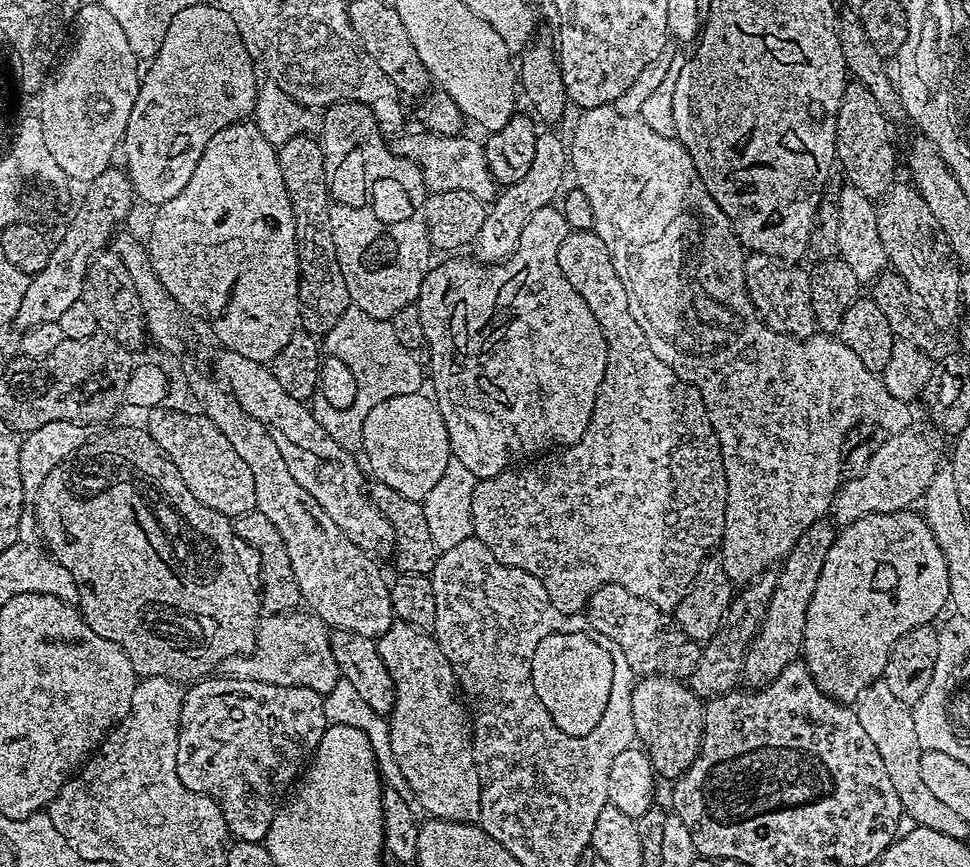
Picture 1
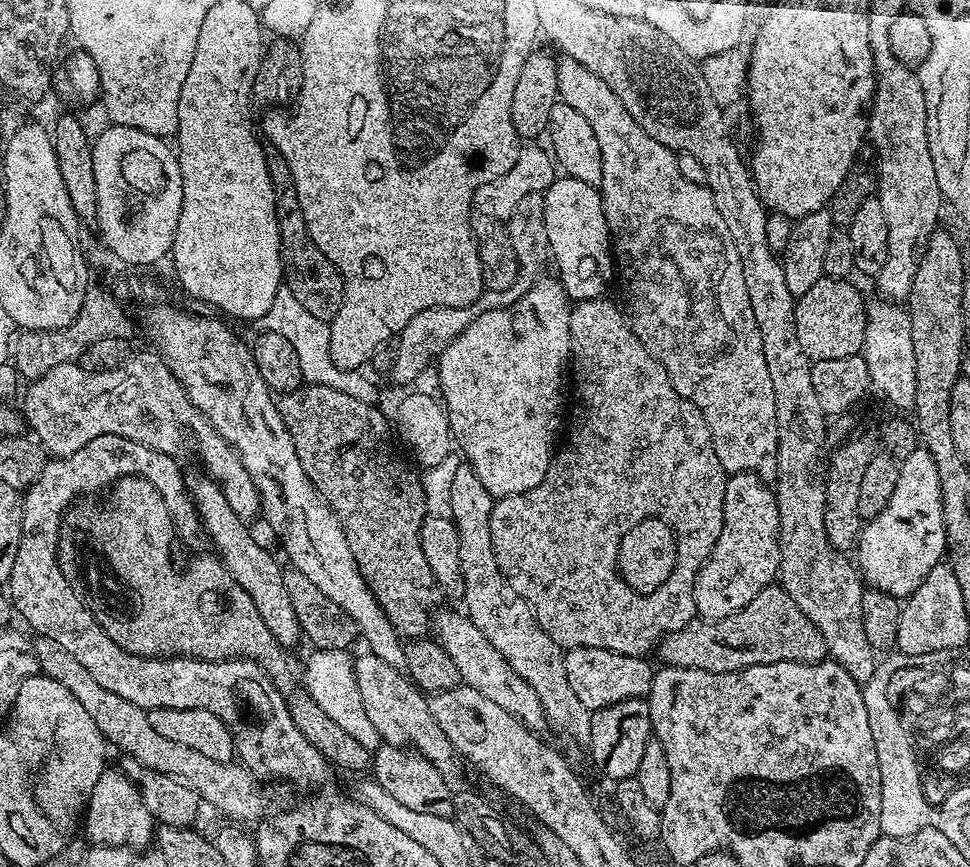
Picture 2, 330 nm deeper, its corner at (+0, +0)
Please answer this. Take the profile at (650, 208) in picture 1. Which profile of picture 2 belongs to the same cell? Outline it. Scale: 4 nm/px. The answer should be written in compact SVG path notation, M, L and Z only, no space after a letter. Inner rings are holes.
M561 55L558 60L558 90L560 91L559 99L565 104L574 106L578 114L583 114L594 126L594 134L598 134L598 148L602 158L602 178L599 182L600 197L604 203L604 213L608 229L612 235L612 251L614 253L614 264L618 269L618 280L624 283L624 296L628 299L627 311L630 313L630 323L635 328L638 338L643 344L648 345L652 355L670 374L670 382L674 382L674 390L682 394L682 398L692 400L694 406L702 410L706 422L710 426L710 434L714 442L714 450L718 454L718 462L722 462L725 472L731 474L734 472L757 472L765 478L772 478L778 472L778 449L780 447L780 434L776 424L776 398L770 370L766 364L766 354L762 344L762 334L760 333L760 324L754 314L754 306L750 302L750 290L746 286L746 274L744 273L744 258L740 247L737 246L735 238L732 237L732 229L728 226L728 220L722 214L718 202L714 198L711 188L704 184L694 182L682 174L680 162L677 153L672 152L662 142L658 142L650 136L634 120L630 110L622 104L618 94L598 78L582 62L574 58Z

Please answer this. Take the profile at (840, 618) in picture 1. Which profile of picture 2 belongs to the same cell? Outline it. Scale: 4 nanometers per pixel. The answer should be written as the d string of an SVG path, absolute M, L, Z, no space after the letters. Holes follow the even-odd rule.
M919 446L908 458L900 461L898 483L894 486L890 502L886 502L886 510L882 510L882 514L863 525L858 547L854 552L858 571L868 588L889 592L897 598L907 598L922 586L926 574L930 574L930 570L934 570L934 566L945 559L947 546L942 510L942 482L938 478L938 466L934 464L931 454Z

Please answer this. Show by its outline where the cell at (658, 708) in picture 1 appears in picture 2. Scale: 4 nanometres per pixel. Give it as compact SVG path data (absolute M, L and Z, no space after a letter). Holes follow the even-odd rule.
M570 648L565 651L564 661L566 662L566 679L570 681L570 686L574 690L574 695L582 701L582 706L586 706L589 710L605 708L611 704L617 704L623 700L638 700L647 697L650 686L652 685L652 674L654 671L653 665L648 665L649 662L643 656L627 656L626 654L618 654L614 650L602 650L601 648Z

